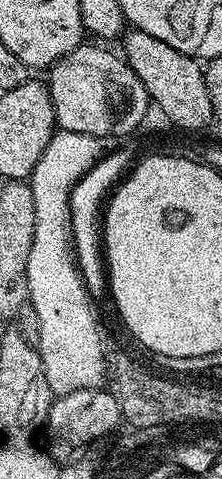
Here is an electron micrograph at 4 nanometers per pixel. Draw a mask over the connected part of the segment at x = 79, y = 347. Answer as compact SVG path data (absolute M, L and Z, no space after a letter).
M58 130L44 148L44 156L36 160L36 168L30 173L29 183L34 201L34 231L28 252L29 305L36 308L36 320L40 320L40 336L37 340L42 360L48 354L68 354L50 362L44 372L55 395L90 390L90 378L98 378L98 338L94 324L99 315L94 312L92 295L82 281L82 271L74 253L74 233L70 223L70 193L72 188L97 162L104 157L103 139L88 136L84 132Z

